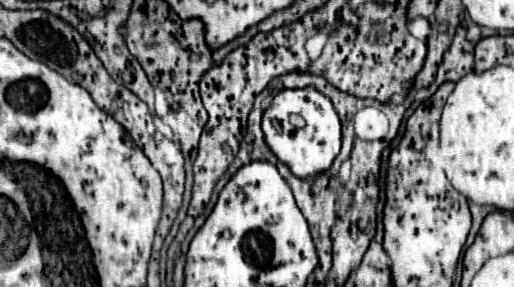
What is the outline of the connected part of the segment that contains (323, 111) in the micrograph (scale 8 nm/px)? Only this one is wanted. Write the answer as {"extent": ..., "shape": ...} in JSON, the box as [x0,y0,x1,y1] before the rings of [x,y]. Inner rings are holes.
{"extent":[263,88,341,178],"shape":[[[297,88],[297,90],[281,90],[273,98],[273,106],[263,112],[263,134],[265,142],[273,150],[273,154],[289,166],[289,170],[297,178],[315,176],[331,166],[341,148],[341,122],[335,114],[331,100],[319,90],[313,88]],[[299,114],[305,120],[305,128],[297,130],[291,126],[289,116]]]}

